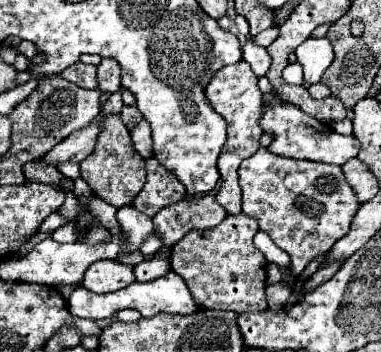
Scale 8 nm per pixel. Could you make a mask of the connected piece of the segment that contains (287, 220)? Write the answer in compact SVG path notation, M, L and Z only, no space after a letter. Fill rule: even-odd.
M265 147L239 165L239 185L243 191L243 213L255 215L261 231L289 253L289 273L299 275L309 261L323 255L341 239L355 217L359 203L347 185L341 167L307 159L281 159Z

